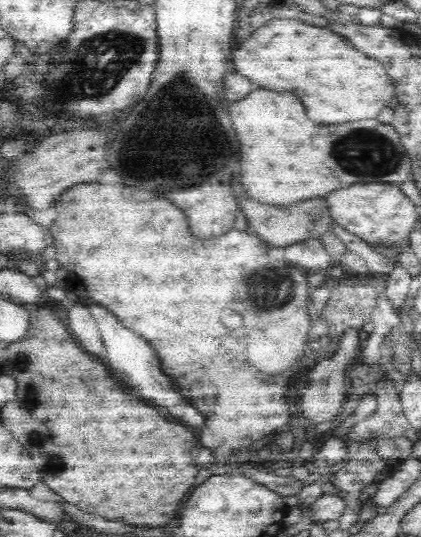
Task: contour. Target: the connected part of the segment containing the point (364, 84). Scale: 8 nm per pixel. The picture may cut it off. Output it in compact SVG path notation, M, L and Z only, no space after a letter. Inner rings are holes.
M274 18L254 30L232 53L235 72L247 78L255 89L269 86L273 90L293 90L315 122L339 124L377 118L379 110L393 98L393 84L385 68L325 28L301 20Z

